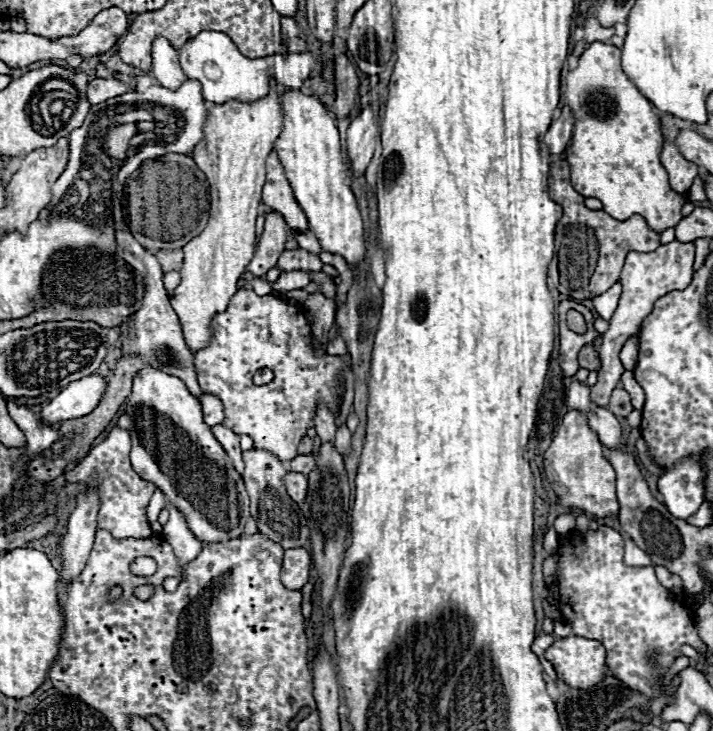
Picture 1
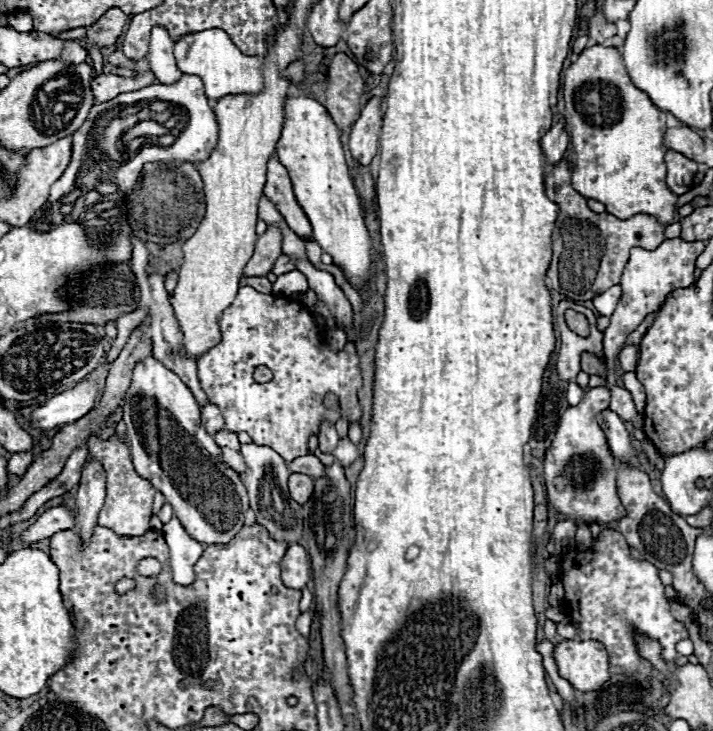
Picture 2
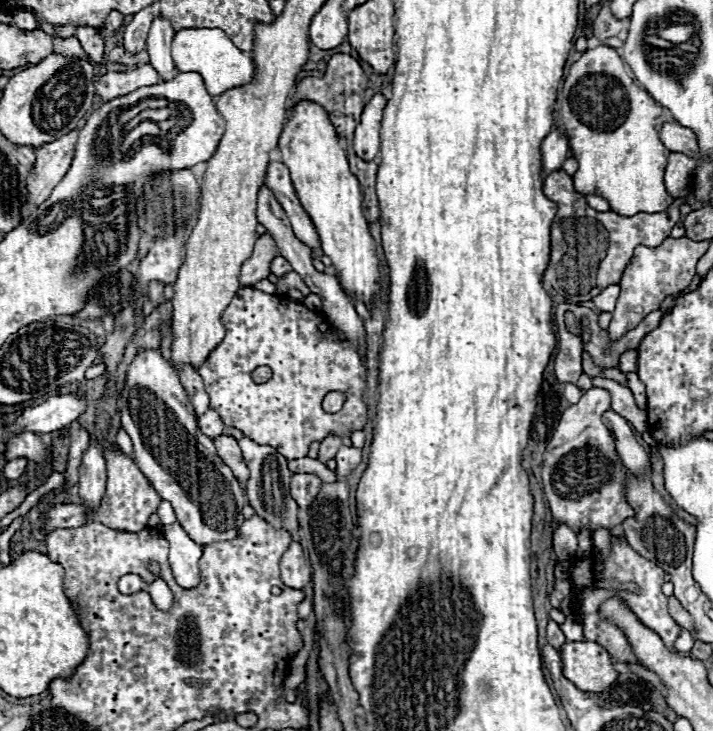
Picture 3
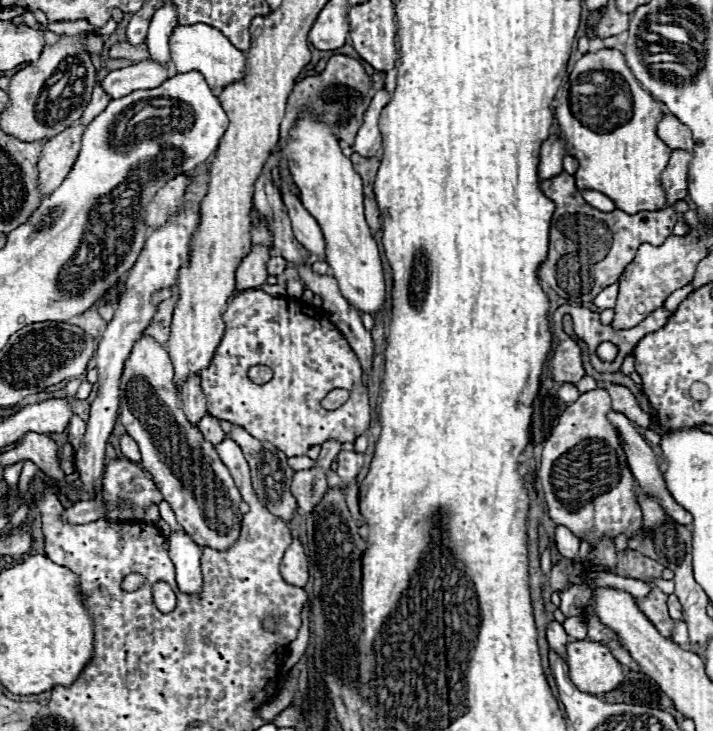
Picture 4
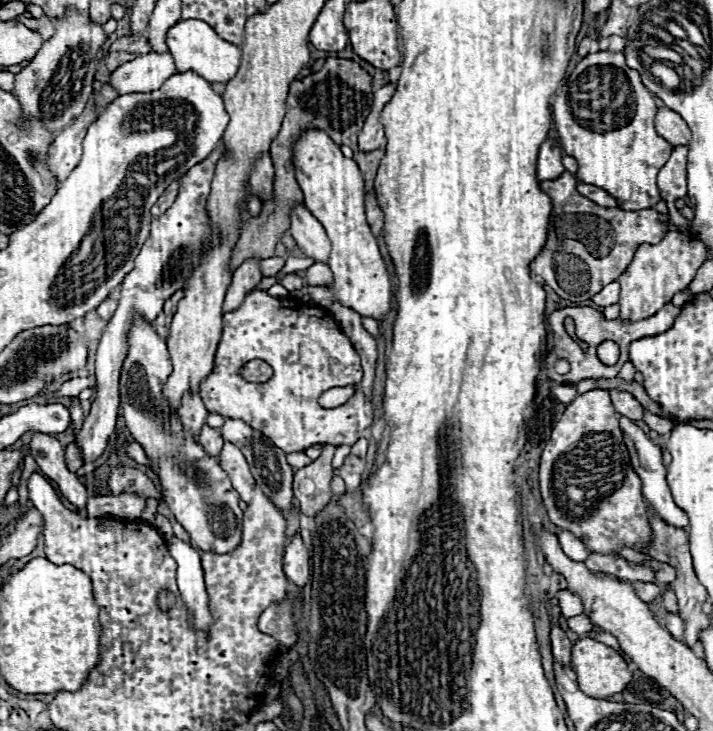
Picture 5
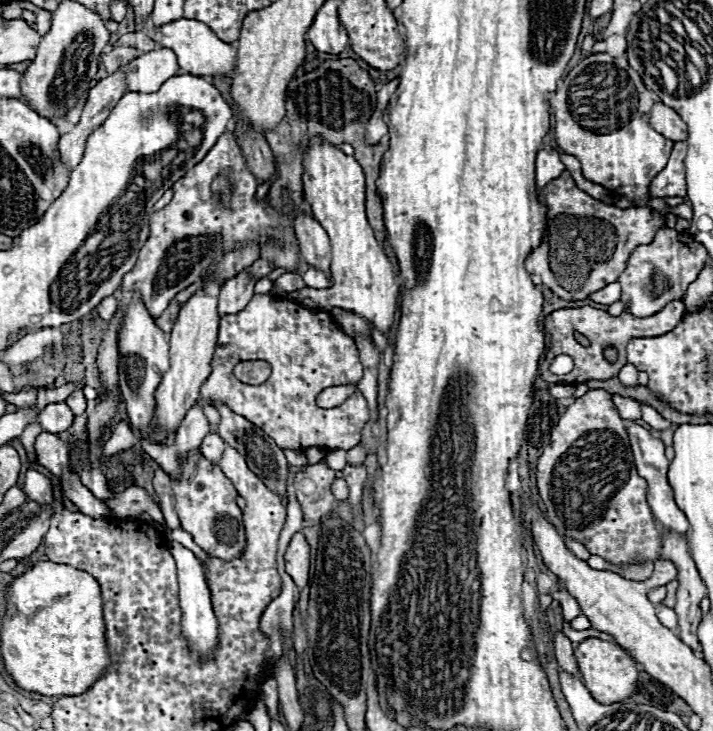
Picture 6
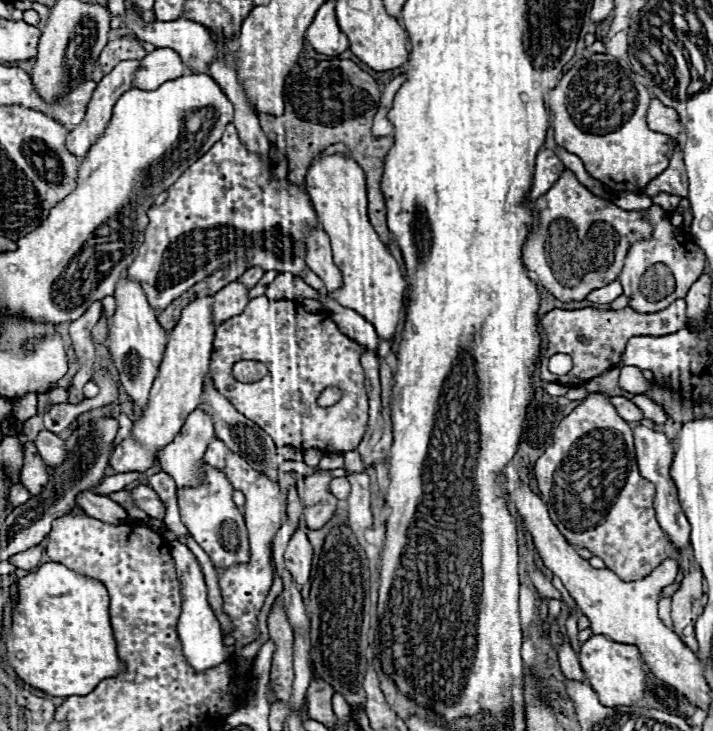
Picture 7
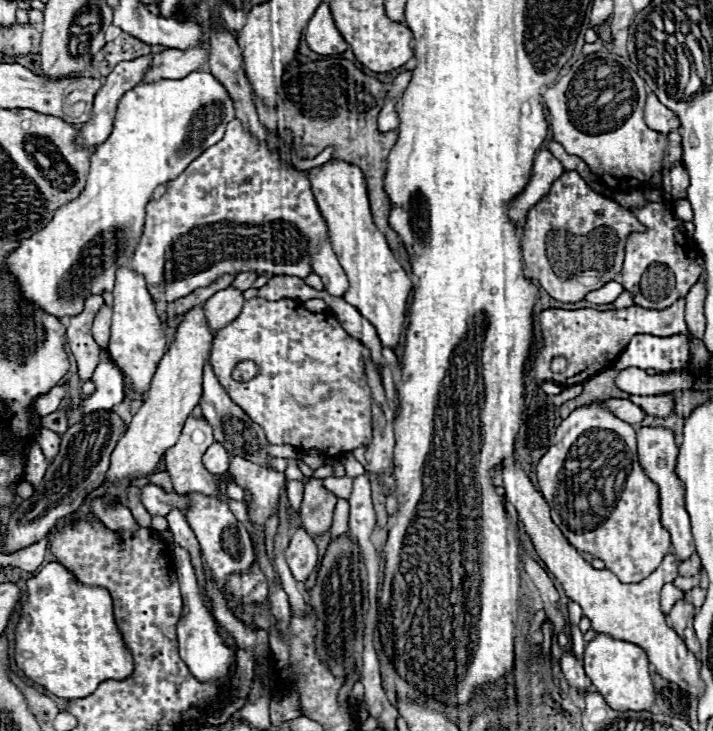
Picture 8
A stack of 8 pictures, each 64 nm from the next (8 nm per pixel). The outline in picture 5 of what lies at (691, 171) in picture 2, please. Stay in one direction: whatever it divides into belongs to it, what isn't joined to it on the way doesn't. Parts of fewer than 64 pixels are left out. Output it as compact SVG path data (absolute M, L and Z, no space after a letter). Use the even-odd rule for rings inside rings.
M674 146L670 160L658 172L660 196L666 200L671 220L678 227L688 227L689 225L689 221L680 214L675 206L678 198L686 198L686 154L688 154L686 146Z

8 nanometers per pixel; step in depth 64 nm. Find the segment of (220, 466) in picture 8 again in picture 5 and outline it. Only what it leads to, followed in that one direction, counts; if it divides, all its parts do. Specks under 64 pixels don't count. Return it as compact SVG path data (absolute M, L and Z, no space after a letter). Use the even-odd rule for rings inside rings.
M204 426L202 428L202 434L200 434L200 444L202 448L206 448L206 454L208 456L218 456L218 452L222 450L222 436L216 428L210 428L210 426Z

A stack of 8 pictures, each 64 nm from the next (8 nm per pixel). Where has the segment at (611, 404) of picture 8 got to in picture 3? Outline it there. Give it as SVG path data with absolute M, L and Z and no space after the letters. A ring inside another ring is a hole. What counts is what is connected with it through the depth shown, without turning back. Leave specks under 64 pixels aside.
M594 378L592 380L594 386L604 388L612 394L612 410L618 412L620 416L624 416L638 432L646 432L648 430L648 416L644 410L640 410L634 402L632 390L628 386L622 386L614 380L606 380L606 378Z

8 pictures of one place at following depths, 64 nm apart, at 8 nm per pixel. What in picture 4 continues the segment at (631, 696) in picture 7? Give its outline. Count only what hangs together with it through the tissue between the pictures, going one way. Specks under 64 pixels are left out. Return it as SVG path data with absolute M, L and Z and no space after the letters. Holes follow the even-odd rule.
M578 640L568 644L570 678L572 682L588 694L606 694L624 682L624 668L612 656L612 652L592 640Z

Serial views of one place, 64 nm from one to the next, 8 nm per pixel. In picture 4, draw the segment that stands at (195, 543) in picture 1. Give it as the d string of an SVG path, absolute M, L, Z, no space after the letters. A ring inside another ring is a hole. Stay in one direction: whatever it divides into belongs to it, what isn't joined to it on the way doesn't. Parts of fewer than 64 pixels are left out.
M170 532L170 558L176 566L178 588L186 594L202 592L202 574L200 574L200 556L202 548L190 540L184 532Z

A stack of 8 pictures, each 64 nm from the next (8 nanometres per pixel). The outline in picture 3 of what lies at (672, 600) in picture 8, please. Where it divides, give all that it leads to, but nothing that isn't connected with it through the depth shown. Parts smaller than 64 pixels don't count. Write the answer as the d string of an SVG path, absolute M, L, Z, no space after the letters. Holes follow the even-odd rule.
M682 630L680 636L678 636L676 642L674 642L674 648L676 648L678 652L690 652L692 646L694 646L694 640L692 640L690 632L688 632L688 630Z

